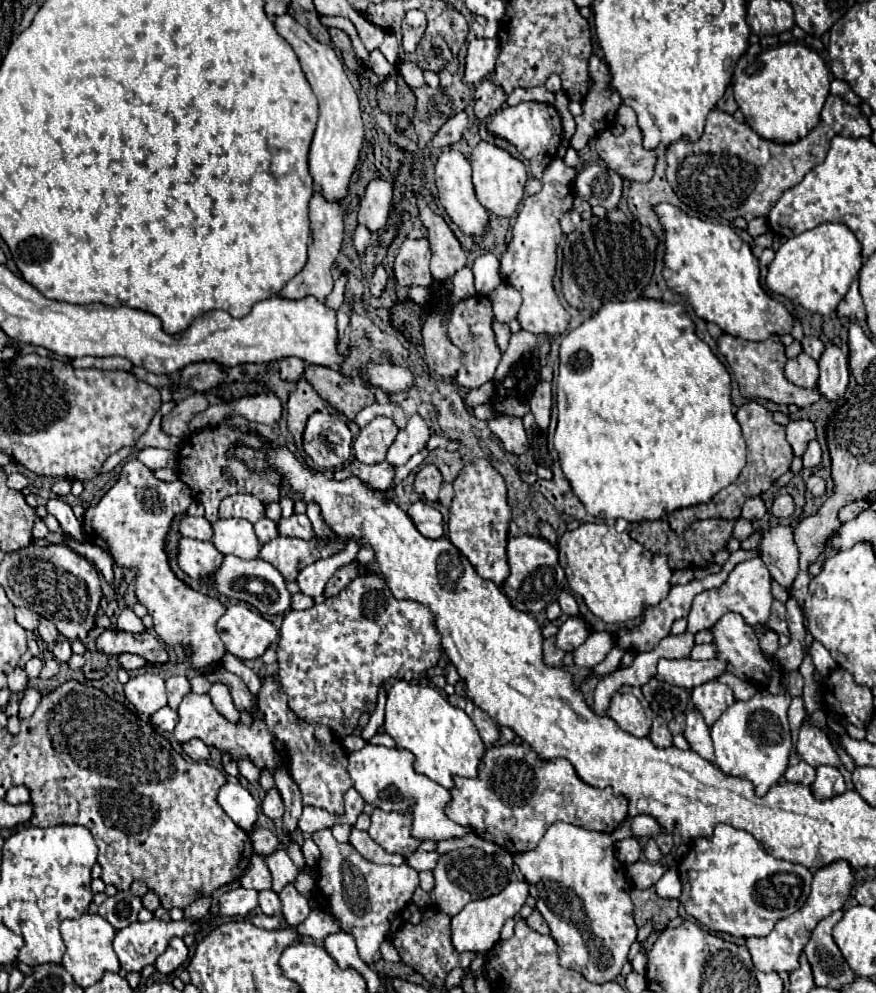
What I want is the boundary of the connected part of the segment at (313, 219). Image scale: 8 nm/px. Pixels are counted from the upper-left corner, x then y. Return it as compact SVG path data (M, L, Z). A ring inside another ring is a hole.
M316 191L312 201L309 203L310 240L308 241L308 263L306 267L292 277L282 289L280 297L284 299L304 299L308 295L314 295L318 301L326 301L326 297L332 293L334 287L334 277L332 277L332 267L336 261L336 255L342 245L344 237L344 223L342 223L342 209L336 203L324 201L322 193Z

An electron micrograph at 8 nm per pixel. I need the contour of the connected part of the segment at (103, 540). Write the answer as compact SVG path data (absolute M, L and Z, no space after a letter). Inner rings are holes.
M134 459L122 467L120 479L100 499L100 503L94 509L86 509L82 525L86 539L106 549L120 569L130 567L138 571L136 597L154 619L156 635L166 645L188 647L190 669L206 675L220 667L218 663L226 653L226 647L216 633L216 623L226 613L226 607L218 599L202 595L180 581L166 555L166 535L170 523L176 515L186 513L190 503L192 491L186 483L158 481L146 465Z

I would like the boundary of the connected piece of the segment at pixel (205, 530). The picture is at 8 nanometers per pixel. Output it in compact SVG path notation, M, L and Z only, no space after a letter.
M184 515L180 521L180 533L190 539L210 541L212 539L212 525L206 517L188 517Z

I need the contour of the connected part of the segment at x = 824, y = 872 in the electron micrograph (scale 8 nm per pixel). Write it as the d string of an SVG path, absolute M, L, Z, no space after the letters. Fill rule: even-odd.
M834 861L826 867L820 867L814 873L812 879L812 889L808 895L808 901L804 903L804 907L800 907L796 913L792 913L790 917L778 921L774 925L774 929L766 935L766 937L748 937L746 939L746 947L752 955L752 963L758 971L776 971L776 973L790 973L798 967L798 957L804 949L804 945L808 943L814 927L818 925L820 919L828 917L832 911L842 909L844 901L850 895L854 883L854 869L848 861Z

